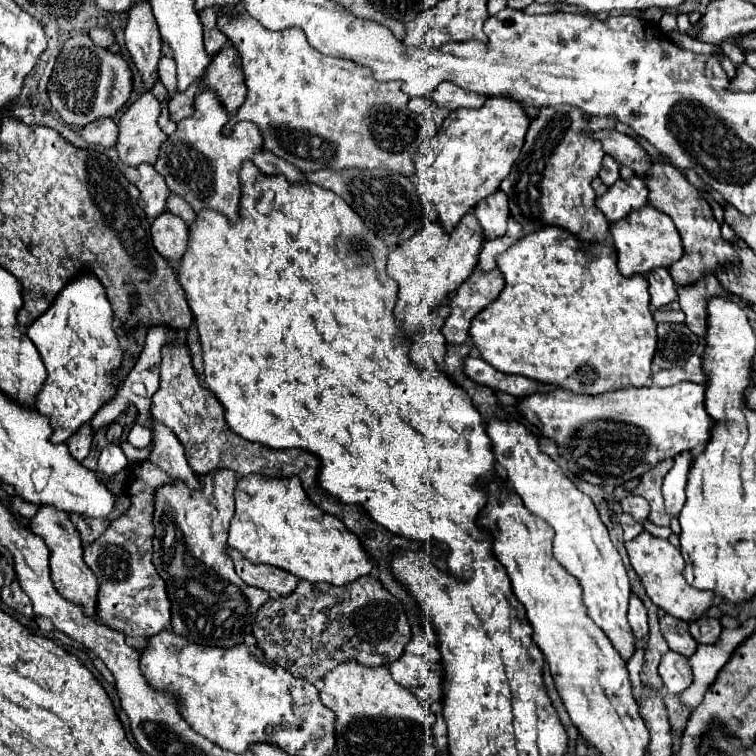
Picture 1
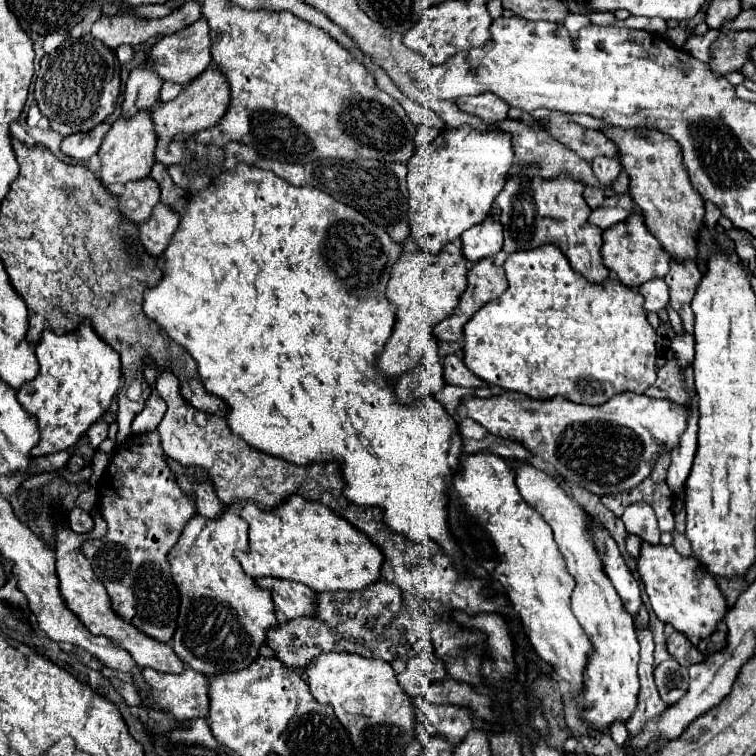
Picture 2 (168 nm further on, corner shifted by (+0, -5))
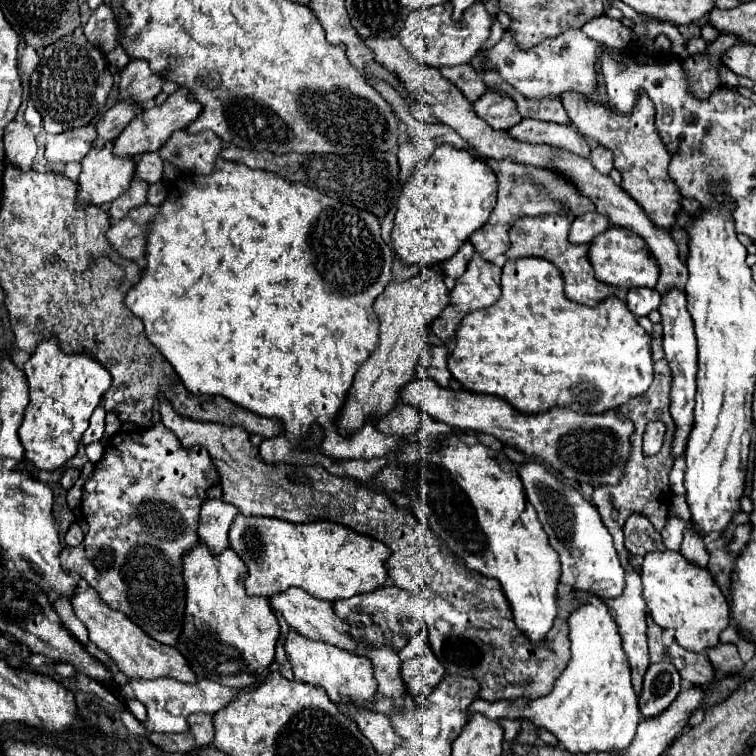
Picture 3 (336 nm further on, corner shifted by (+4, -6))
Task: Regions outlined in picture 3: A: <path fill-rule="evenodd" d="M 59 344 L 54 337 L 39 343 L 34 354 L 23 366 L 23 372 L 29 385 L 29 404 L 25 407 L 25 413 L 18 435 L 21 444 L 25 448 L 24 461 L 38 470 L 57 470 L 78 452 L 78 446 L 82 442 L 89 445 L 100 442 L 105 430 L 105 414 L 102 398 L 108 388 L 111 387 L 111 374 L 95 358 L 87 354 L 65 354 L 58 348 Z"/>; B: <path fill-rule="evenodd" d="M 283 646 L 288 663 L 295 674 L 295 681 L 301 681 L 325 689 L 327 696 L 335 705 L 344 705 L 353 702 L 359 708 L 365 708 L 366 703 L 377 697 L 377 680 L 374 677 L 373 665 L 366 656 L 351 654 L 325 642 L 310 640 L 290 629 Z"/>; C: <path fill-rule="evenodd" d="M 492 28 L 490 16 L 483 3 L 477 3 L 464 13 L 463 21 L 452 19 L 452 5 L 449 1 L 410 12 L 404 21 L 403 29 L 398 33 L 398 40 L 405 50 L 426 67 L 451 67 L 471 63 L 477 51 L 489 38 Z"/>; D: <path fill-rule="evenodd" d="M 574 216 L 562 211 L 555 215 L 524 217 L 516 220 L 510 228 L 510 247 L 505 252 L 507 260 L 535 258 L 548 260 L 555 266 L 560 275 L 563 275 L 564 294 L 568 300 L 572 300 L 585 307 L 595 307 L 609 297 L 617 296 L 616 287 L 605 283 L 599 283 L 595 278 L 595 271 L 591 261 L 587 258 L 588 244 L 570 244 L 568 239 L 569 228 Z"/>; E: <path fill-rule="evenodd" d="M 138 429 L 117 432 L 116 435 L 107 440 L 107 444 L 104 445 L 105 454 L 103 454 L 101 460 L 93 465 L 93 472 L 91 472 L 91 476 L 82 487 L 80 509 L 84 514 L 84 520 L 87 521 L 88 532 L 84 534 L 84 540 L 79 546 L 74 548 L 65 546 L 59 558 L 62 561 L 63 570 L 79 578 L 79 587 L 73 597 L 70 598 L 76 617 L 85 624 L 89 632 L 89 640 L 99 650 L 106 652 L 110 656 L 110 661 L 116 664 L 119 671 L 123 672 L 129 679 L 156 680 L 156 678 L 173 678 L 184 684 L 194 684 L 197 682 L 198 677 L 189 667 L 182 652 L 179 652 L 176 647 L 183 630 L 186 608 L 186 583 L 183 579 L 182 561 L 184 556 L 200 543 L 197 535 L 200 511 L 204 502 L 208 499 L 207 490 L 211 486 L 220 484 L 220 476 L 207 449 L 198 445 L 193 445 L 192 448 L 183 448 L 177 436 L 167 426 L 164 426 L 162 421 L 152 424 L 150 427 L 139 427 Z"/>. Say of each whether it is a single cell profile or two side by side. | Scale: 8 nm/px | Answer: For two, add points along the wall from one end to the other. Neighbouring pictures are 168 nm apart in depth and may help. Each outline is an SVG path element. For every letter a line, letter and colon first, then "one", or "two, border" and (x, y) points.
A: two, border (100, 404), (89, 416), (88, 426), (81, 437), (82, 441)
B: one
C: one
D: one
E: two, border (79, 578), (85, 580), (105, 603), (113, 609), (122, 611), (151, 637), (175, 647)

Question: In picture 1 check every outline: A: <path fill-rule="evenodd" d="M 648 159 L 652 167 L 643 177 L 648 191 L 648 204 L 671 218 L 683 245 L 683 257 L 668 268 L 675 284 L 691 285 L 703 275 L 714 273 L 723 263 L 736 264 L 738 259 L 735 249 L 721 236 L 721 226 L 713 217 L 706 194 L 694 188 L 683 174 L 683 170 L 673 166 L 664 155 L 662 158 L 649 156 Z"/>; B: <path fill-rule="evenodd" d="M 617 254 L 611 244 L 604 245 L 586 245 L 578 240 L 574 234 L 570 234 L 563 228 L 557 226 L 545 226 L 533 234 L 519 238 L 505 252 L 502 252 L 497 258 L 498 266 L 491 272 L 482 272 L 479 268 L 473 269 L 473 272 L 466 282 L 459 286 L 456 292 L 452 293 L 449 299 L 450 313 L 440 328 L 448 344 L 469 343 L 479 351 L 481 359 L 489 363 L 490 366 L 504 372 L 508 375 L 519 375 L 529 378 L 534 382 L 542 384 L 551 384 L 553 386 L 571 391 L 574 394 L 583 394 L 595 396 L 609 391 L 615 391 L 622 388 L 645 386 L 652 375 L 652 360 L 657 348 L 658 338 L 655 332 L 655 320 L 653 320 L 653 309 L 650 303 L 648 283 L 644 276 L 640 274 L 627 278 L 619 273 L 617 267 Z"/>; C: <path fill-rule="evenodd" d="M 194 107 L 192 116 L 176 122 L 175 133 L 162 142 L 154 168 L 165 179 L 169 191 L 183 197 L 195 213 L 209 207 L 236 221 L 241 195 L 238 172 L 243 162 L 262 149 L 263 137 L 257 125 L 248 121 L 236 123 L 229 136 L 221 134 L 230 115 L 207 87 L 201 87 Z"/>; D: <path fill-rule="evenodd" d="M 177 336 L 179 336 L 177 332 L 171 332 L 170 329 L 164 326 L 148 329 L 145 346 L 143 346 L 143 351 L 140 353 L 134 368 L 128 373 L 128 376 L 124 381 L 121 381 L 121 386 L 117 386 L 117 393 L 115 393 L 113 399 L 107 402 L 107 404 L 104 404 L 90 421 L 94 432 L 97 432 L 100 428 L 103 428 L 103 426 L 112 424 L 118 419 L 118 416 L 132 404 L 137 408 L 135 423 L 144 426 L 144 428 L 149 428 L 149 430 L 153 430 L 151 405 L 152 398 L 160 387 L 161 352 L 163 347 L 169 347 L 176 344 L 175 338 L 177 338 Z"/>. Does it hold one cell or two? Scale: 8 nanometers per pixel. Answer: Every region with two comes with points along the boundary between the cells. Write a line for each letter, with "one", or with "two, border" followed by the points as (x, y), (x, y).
A: one
B: two, border (496, 266), (502, 274), (504, 285), (498, 296), (470, 321), (467, 331), (470, 341)
C: one
D: one

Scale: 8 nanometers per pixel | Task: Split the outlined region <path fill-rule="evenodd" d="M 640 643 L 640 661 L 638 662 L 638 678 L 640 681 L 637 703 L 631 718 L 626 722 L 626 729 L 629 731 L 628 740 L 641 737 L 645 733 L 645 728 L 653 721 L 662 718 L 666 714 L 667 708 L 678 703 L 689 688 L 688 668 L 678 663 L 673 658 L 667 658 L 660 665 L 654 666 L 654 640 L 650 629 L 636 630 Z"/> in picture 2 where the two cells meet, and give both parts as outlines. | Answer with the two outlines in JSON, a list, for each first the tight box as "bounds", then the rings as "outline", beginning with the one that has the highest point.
[{"bounds":[626,629,669,740],"outline":[[[650,629],[636,630],[640,643],[638,678],[640,681],[637,703],[631,718],[626,722],[628,740],[641,737],[645,728],[666,714],[669,705],[663,701],[654,679],[654,640]]]},{"bounds":[654,658,689,706],"outline":[[[673,658],[654,666],[654,679],[663,701],[669,706],[678,703],[689,688],[688,668]]]}]

